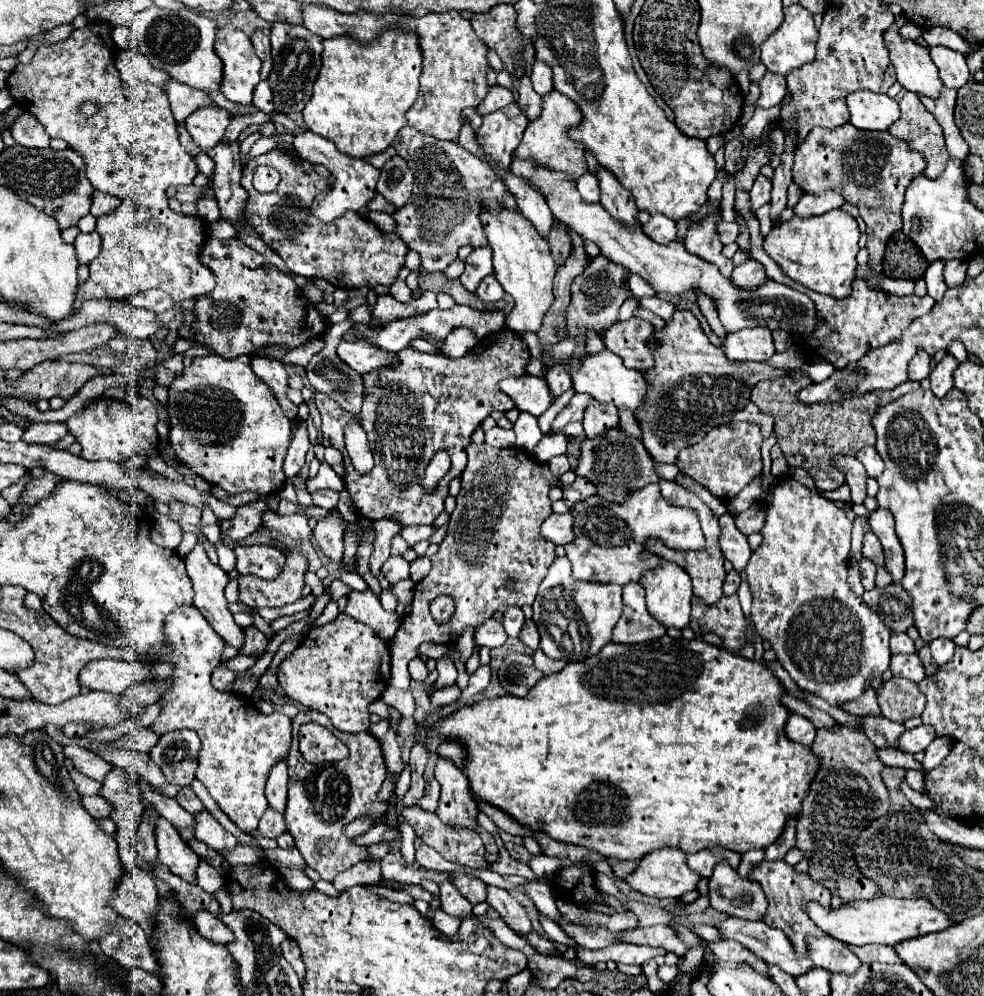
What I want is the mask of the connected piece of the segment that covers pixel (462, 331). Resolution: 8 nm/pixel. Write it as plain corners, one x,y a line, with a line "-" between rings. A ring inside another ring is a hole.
456,328
444,340
442,352
448,354
450,358
460,358
466,352
470,352
478,342
480,342
480,338
470,328

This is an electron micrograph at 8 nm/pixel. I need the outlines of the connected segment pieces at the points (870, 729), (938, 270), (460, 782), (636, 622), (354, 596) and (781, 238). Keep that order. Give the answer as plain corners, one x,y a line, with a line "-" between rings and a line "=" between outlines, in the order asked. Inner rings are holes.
862,716
860,720
864,734
876,744
876,748
894,748
898,736
904,732
904,726
898,722
892,722
884,716
=
936,260
936,262
932,262
930,266
928,266
928,270
926,270
926,274
924,274
924,280
926,280
926,284
928,284
928,294
938,302
942,296
944,296
944,292
948,290
948,286
946,286
946,282
944,282
944,276
942,276
942,270
944,270
944,262
942,260
=
440,756
436,762
436,780
440,782
438,818
452,828
476,830
478,804
468,796
468,780
460,768
452,760
=
640,582
626,584
622,598
624,612
614,628
614,642
638,644
662,638
666,634
666,628
662,624
656,624
656,620
652,620
652,614
648,612
644,604
644,586
=
370,588
364,592
352,592
348,596
346,612
352,614
356,620
368,624
380,638
392,638
396,634
396,628
400,626
400,618
386,612
380,606
378,596
=
836,208
820,216
810,218
794,216
778,224
764,238
764,250
792,280
804,284
814,292
832,298
846,298
852,288
854,270
858,266
856,262
858,238
860,232
856,220
842,208

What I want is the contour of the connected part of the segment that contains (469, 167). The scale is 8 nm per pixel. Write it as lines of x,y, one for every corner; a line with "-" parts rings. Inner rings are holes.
404,126
392,146
396,148
397,155
406,160
412,172
416,172
416,192
412,194
412,200
394,214
394,220
398,224
396,236
400,236
410,250
416,250
422,256
420,272
412,272
406,278
410,290
418,290
418,274
446,270
446,266
456,260
458,248
466,244
474,248
488,244
478,216
482,198
500,200
508,208
516,208
516,198
484,160
476,158
456,142
436,140
416,128
-
418,232
424,232
424,236
418,238

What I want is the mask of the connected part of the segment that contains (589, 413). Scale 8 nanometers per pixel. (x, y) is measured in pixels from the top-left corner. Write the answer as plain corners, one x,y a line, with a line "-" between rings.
592,400
584,410
582,426
588,438
604,436
604,430
618,426
618,408
614,408
612,404

